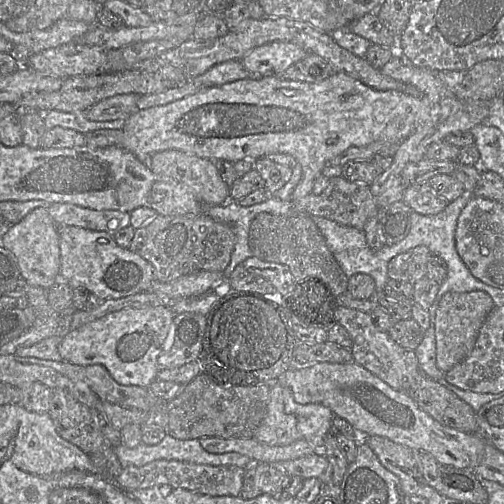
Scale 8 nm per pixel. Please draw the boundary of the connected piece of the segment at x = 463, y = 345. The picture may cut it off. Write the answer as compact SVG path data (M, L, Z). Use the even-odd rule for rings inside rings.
M483 291L444 294L435 315L436 365L439 370L447 373L470 355L481 326L494 307L491 297Z

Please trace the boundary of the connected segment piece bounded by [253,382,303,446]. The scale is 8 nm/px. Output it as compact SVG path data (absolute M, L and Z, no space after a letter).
M277 382L270 385L266 415L253 438L270 446L286 446L303 436L297 429L296 416L284 411L284 388Z

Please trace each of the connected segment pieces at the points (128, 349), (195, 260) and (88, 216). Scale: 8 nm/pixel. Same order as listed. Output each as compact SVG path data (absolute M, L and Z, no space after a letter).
M166 306L125 307L102 318L70 330L58 345L62 361L76 365L104 366L122 385L148 387L158 374L157 358L172 345L171 324L174 312Z
M205 213L198 215L156 215L135 229L129 249L153 266L155 280L170 282L197 271L223 272L231 261L235 234L224 223Z
M54 203L49 205L48 213L56 225L105 231L111 236L130 225L130 213L118 210L94 210L74 204Z

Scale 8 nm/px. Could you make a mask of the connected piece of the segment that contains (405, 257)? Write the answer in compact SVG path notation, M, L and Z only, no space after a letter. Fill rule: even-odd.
M418 246L394 257L388 264L388 277L391 280L414 284L426 277L427 263L432 256L425 246Z

